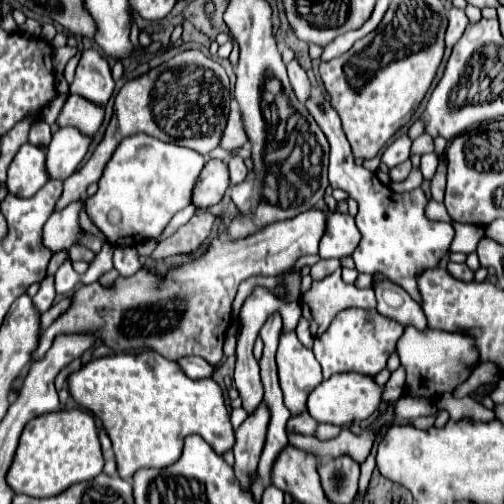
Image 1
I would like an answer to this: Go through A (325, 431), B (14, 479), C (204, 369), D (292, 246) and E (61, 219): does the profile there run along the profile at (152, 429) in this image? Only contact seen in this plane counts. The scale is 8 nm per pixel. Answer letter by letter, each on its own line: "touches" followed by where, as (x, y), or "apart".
A: apart
B: touches (89, 412)
C: touches (188, 375)
D: touches (148, 348)
E: apart

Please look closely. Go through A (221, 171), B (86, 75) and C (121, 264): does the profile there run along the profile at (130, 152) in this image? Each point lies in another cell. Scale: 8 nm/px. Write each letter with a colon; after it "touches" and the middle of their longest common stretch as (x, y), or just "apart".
A: touches (197, 181)
B: apart
C: touches (124, 246)

